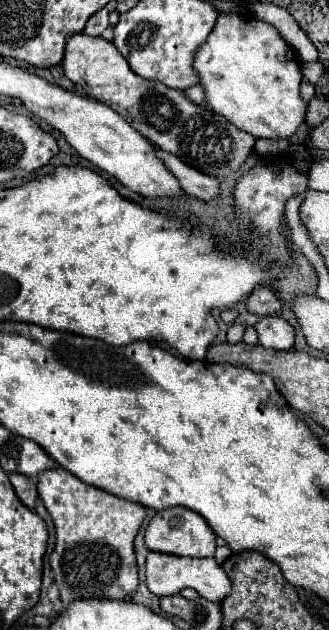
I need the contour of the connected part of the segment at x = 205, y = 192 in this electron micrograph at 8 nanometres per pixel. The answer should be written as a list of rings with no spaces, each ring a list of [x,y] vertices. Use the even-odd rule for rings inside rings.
[[[156,148],[156,156],[162,160],[164,168],[180,182],[180,186],[184,188],[186,194],[192,194],[192,196],[198,196],[198,198],[204,198],[204,200],[210,200],[210,198],[216,196],[216,192],[218,192],[216,178],[198,172],[196,168],[182,162],[178,156],[164,152],[160,148]]]

